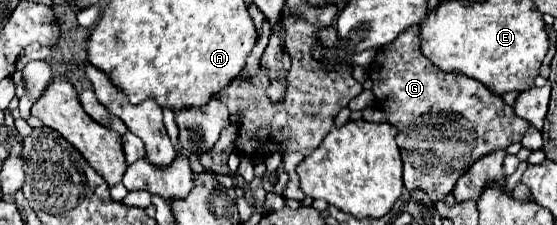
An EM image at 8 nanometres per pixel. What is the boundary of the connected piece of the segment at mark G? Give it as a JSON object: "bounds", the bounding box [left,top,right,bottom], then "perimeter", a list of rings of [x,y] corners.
{"bounds":[367,26,529,202],"perimeter":[[[409,26],[401,38],[383,46],[367,74],[373,80],[371,90],[377,108],[399,130],[395,140],[401,150],[405,188],[427,192],[431,202],[449,194],[473,162],[485,154],[493,154],[493,150],[505,150],[509,144],[521,142],[529,128],[523,118],[515,116],[511,106],[475,78],[443,72],[431,64],[419,48],[419,26]]]}

